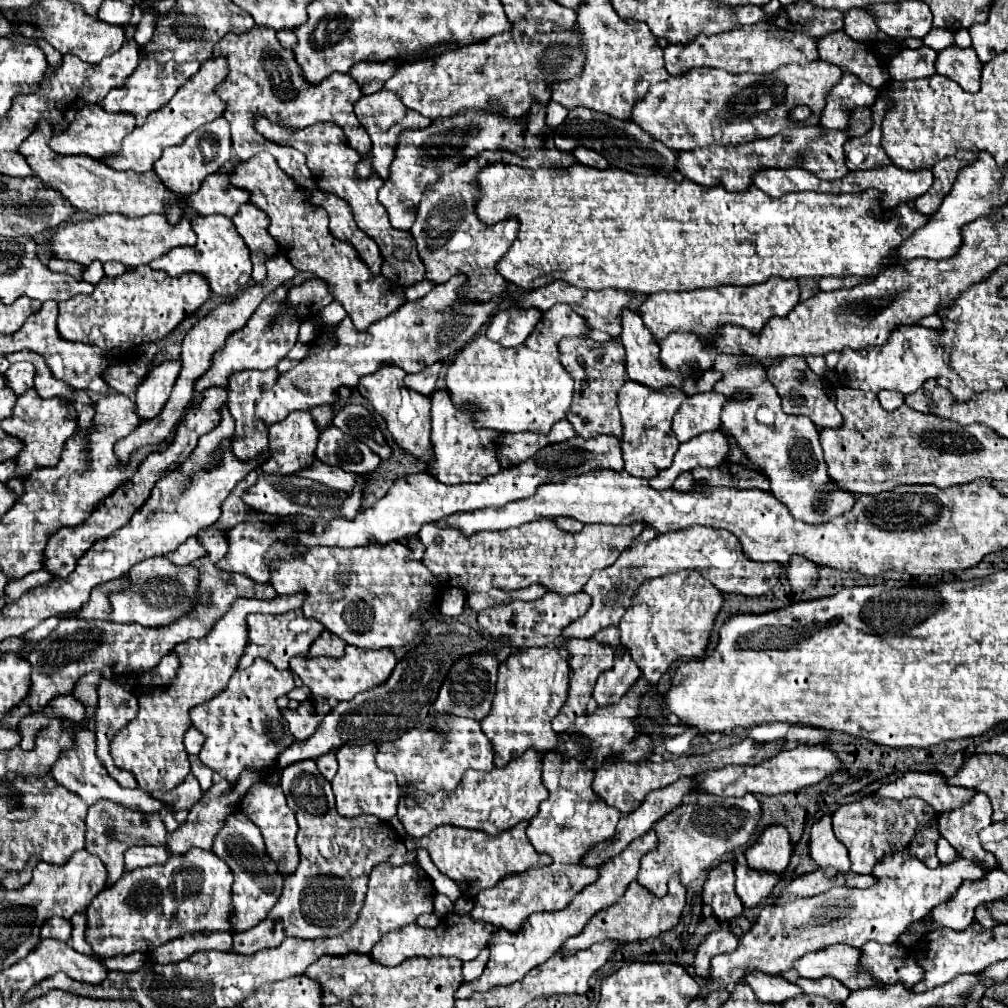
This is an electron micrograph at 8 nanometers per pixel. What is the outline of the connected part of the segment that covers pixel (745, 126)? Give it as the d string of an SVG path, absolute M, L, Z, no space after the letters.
M822 60L814 64L806 64L804 68L800 64L786 64L774 70L772 74L756 76L756 74L730 74L714 68L696 68L694 72L686 72L686 76L672 76L664 82L658 82L650 86L650 92L634 106L634 122L646 130L654 140L660 140L662 144L678 150L688 152L698 146L710 146L710 144L722 144L722 146L736 146L760 138L772 138L784 128L792 128L792 122L788 120L788 112L804 104L812 110L808 124L818 124L820 112L824 108L824 98L830 92L834 84L842 78L842 70L834 64L826 64Z

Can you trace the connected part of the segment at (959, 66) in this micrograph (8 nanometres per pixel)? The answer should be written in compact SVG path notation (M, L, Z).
M950 46L942 52L938 52L936 70L938 70L938 74L952 74L952 80L958 82L966 92L980 90L982 62L978 60L974 48Z

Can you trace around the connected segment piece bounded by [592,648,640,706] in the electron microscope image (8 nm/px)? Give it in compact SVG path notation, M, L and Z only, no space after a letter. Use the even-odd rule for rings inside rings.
M618 648L614 668L604 672L602 676L598 676L598 684L596 684L592 696L594 696L598 706L616 704L638 678L640 678L640 668L628 656L628 652Z

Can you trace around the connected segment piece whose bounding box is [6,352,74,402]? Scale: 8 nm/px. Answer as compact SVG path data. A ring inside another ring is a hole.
M14 352L10 356L6 356L10 362L32 362L36 368L36 378L34 378L34 390L38 396L42 398L60 398L66 402L74 400L74 388L70 388L66 382L58 380L52 376L52 372L46 368L46 362L42 360L42 356L38 356L36 352Z

